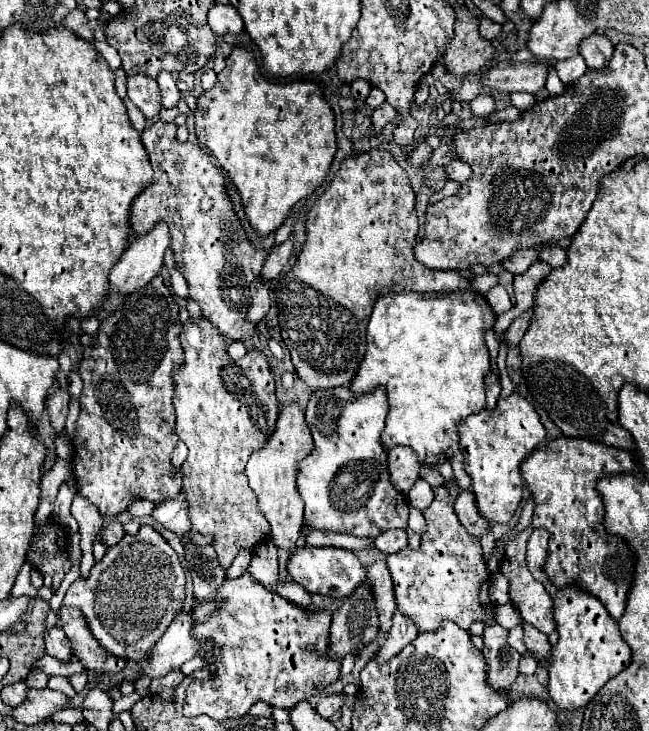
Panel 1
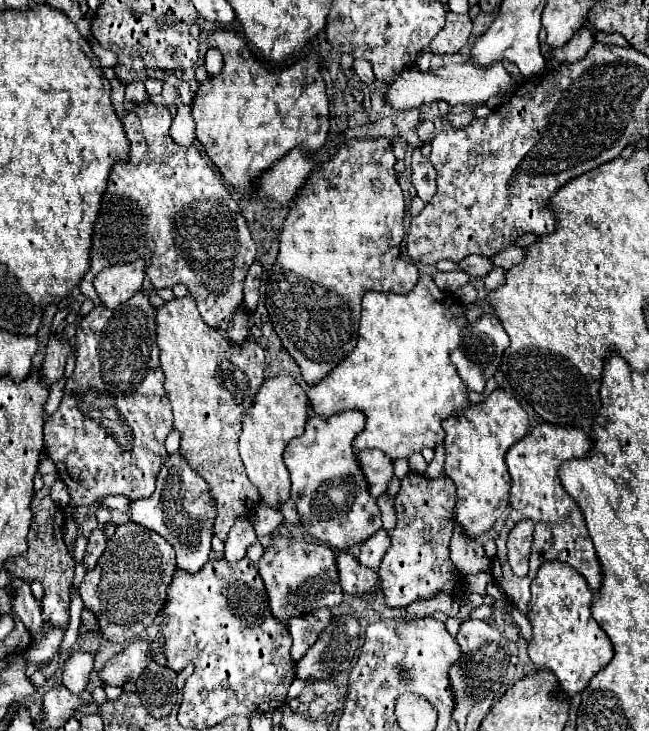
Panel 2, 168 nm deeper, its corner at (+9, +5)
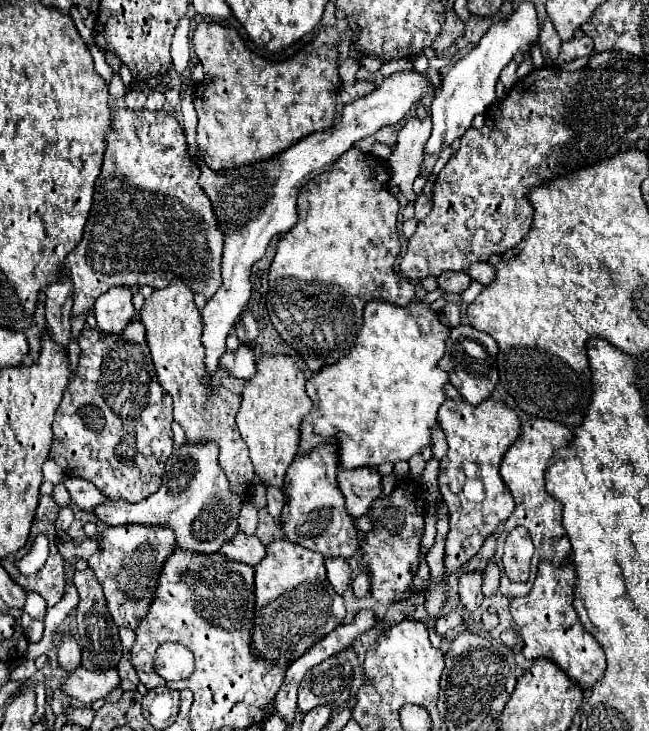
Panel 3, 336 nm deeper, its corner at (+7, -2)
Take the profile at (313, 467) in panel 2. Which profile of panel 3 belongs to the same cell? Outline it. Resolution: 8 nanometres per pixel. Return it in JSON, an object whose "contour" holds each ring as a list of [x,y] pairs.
{"contour":[[[326,444],[310,452],[310,456],[296,456],[288,466],[282,488],[286,502],[280,512],[280,526],[284,530],[284,538],[292,544],[320,552],[322,556],[350,558],[360,550],[360,544],[354,520],[346,516],[346,506],[342,504],[342,494],[338,492],[338,452],[332,448],[334,444]]]}

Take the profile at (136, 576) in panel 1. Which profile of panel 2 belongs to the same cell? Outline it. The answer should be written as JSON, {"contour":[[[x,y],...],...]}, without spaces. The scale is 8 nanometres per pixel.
{"contour":[[[128,521],[124,525],[118,525],[116,533],[106,543],[106,551],[100,555],[96,567],[86,573],[78,591],[84,601],[84,607],[96,615],[102,635],[108,641],[124,645],[124,643],[140,637],[140,633],[148,625],[154,623],[156,613],[166,603],[166,591],[168,591],[168,585],[172,583],[174,573],[176,573],[176,559],[174,559],[172,545],[168,545],[168,541],[164,541],[158,533],[152,533],[152,531],[144,529],[142,525]]]}

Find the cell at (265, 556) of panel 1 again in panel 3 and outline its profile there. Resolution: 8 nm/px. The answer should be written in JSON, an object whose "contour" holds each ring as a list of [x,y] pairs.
{"contour":[[[238,532],[232,540],[228,540],[220,549],[220,552],[228,560],[244,562],[244,564],[258,564],[264,556],[264,544],[258,540],[258,536],[248,536],[244,532]]]}

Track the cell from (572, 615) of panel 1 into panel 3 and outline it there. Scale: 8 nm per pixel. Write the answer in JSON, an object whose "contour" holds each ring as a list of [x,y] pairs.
{"contour":[[[548,560],[538,564],[538,574],[530,594],[524,598],[510,600],[510,612],[518,632],[524,640],[524,656],[528,660],[548,658],[556,662],[570,678],[574,678],[582,688],[592,688],[606,670],[606,656],[600,644],[582,628],[578,614],[572,606],[574,602],[574,580],[576,572],[572,562],[560,566],[550,564]]]}

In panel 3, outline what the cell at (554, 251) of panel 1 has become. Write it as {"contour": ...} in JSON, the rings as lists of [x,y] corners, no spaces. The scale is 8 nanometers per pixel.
{"contour":[[[478,262],[478,264],[472,264],[468,270],[468,276],[480,284],[490,284],[490,280],[494,280],[494,268],[486,262]]]}

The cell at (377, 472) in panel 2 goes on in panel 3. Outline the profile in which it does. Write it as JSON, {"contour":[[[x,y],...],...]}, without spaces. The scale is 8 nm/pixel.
{"contour":[[[374,468],[338,470],[338,488],[352,518],[366,514],[370,504],[382,494],[382,476]]]}

